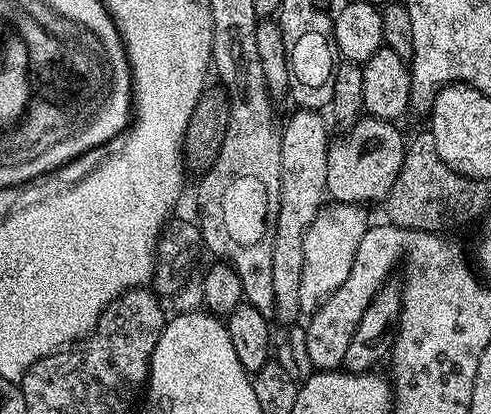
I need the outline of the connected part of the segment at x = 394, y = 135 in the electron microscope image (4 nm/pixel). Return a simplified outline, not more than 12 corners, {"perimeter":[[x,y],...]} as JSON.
{"perimeter":[[362,115],[329,142],[326,192],[385,202],[406,158],[394,121]]}

